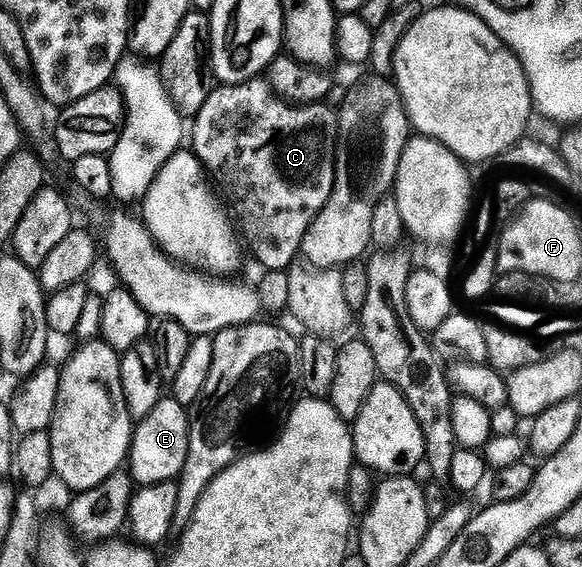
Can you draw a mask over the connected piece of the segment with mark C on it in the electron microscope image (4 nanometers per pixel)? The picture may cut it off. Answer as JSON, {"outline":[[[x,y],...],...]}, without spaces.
{"outline":[[[255,79],[245,81],[242,85],[219,84],[217,87],[211,88],[204,107],[200,107],[198,116],[193,118],[194,145],[192,145],[192,152],[198,156],[203,169],[208,171],[209,180],[213,182],[217,192],[224,198],[225,204],[240,230],[240,237],[245,248],[249,252],[250,249],[254,252],[255,257],[265,270],[287,270],[293,264],[295,260],[293,257],[297,258],[299,256],[302,241],[306,238],[306,234],[310,232],[310,225],[331,196],[331,188],[334,185],[334,159],[336,156],[336,113],[333,108],[329,109],[328,106],[329,104],[326,103],[305,107],[291,105],[275,95],[265,80]]]}

